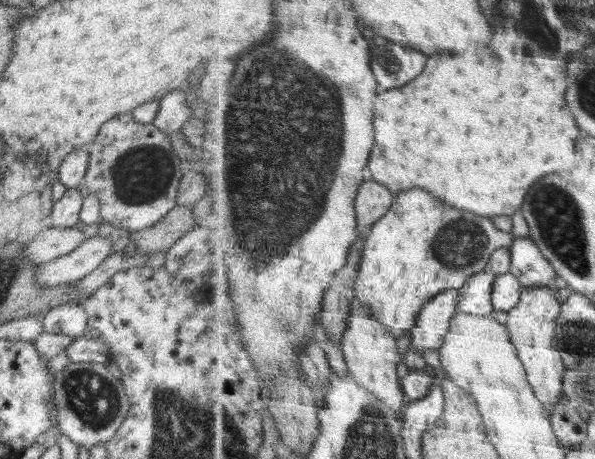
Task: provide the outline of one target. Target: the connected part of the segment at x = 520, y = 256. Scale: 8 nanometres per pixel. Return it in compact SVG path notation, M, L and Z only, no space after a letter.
M514 237L514 245L512 245L513 267L511 269L514 275L522 281L523 285L528 287L551 287L558 279L558 270L554 265L545 257L540 249L540 246L529 237Z

